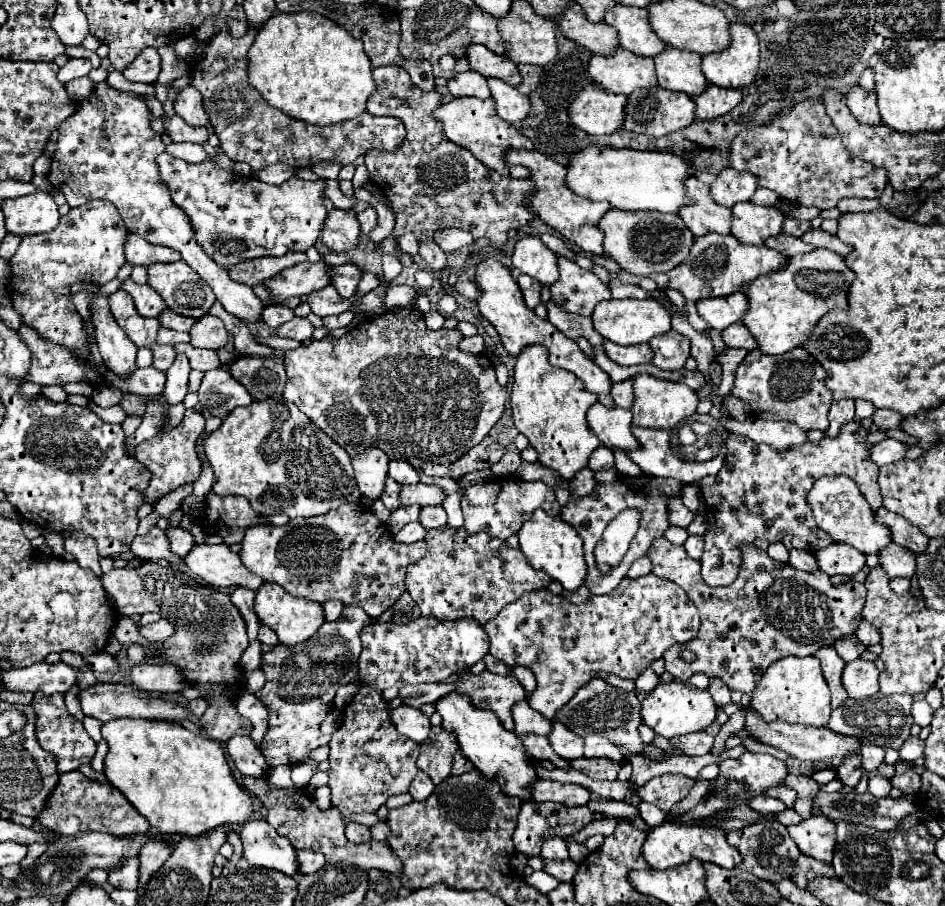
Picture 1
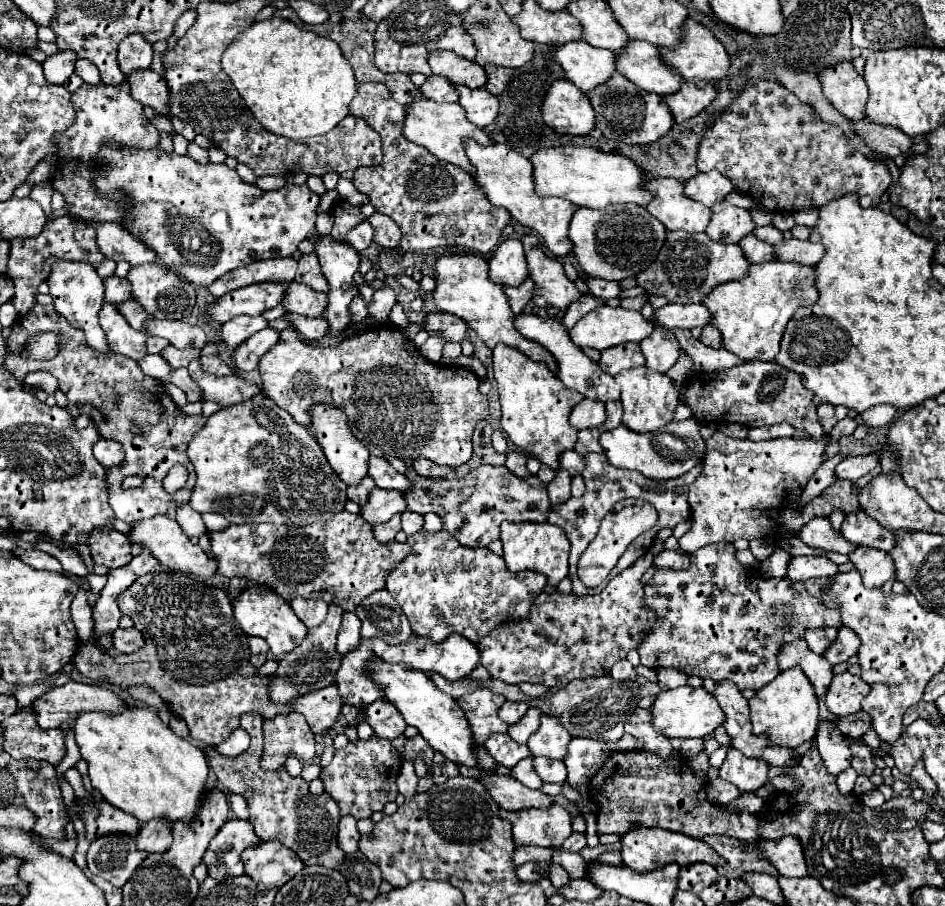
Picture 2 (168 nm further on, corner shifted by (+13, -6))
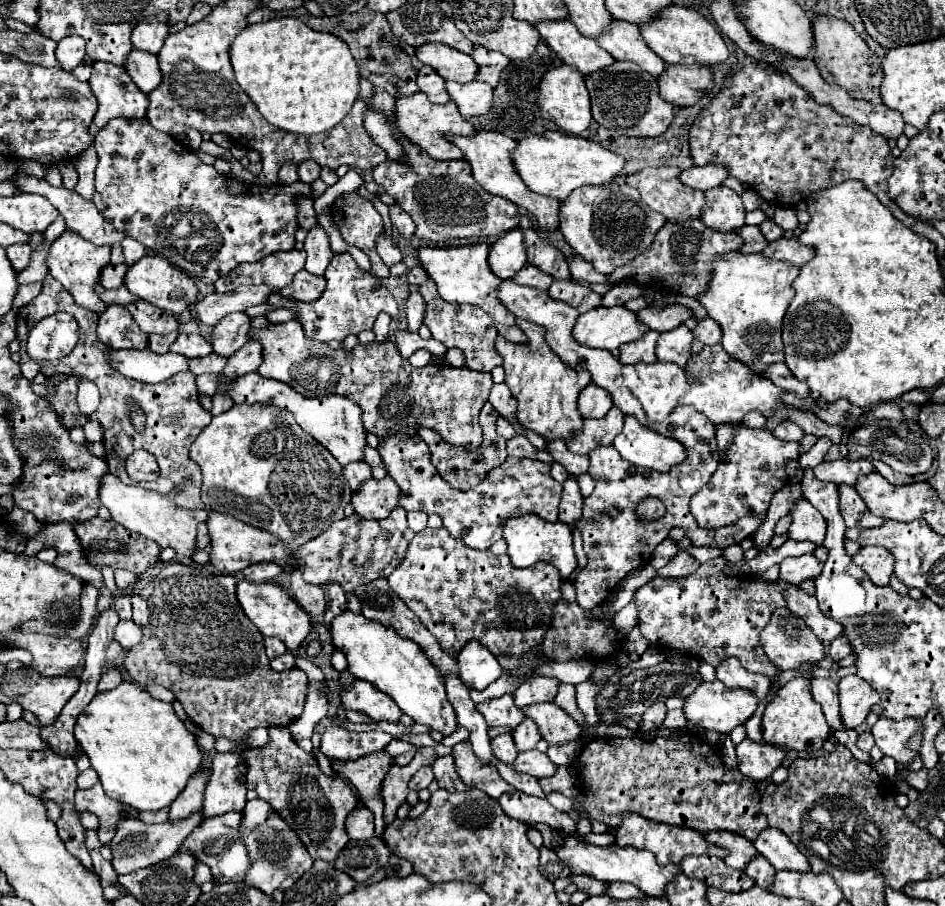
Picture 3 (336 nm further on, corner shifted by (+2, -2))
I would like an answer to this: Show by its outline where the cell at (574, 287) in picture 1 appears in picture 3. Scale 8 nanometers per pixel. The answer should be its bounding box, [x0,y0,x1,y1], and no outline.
[518,216,570,280]

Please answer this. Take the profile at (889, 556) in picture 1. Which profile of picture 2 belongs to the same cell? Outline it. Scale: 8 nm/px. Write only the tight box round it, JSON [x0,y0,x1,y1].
[849,546,895,588]

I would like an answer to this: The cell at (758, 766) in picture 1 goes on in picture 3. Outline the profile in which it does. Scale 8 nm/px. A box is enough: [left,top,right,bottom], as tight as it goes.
[736,738,786,782]

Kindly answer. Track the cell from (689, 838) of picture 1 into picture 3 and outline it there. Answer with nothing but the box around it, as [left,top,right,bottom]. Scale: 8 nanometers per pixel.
[616,814,726,866]

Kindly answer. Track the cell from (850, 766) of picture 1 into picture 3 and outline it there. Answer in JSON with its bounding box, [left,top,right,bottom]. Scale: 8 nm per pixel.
[810,678,842,730]

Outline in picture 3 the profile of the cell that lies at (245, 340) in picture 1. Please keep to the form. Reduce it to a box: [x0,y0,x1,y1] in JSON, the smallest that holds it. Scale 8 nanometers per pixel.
[250,320,494,450]

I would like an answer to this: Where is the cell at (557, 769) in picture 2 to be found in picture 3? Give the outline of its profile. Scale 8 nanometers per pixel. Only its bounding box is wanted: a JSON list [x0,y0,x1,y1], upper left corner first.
[512,750,556,778]

